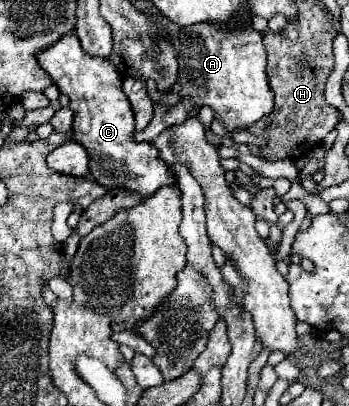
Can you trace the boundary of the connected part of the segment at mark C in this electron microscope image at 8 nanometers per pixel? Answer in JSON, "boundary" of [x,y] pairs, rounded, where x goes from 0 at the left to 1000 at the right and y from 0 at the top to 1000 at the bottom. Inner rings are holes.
{"boundary":[[[189,84],[166,108],[109,128],[109,158],[149,187],[172,227],[201,241],[201,266],[212,276],[212,345],[252,369],[258,424],[287,458],[304,468],[372,468],[413,493],[453,463],[504,453],[493,419],[458,389],[453,365],[436,365],[430,350],[384,345],[384,276],[350,227],[350,187],[309,143],[281,148],[252,138],[229,118],[223,89]]]}

